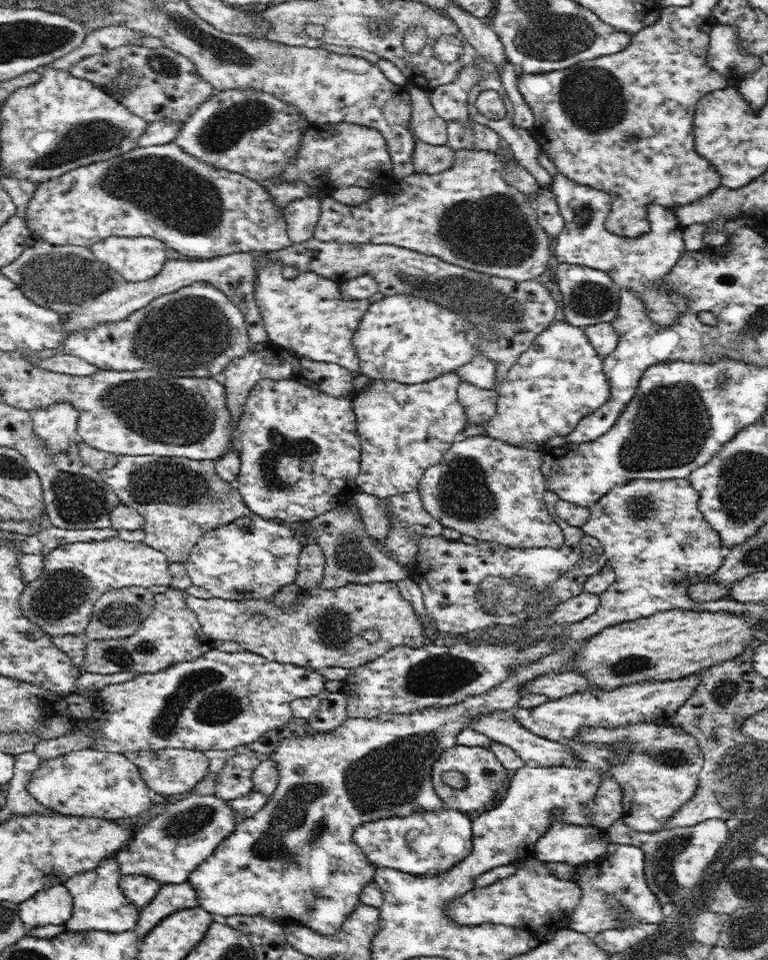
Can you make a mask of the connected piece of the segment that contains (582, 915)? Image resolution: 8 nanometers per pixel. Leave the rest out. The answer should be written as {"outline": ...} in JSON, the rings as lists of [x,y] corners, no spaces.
{"outline":[[[612,844],[608,852],[584,864],[582,872],[576,872],[576,884],[580,887],[581,898],[568,927],[591,939],[600,931],[628,926],[630,922],[658,924],[664,920],[660,901],[646,882],[644,852],[638,846]]]}

